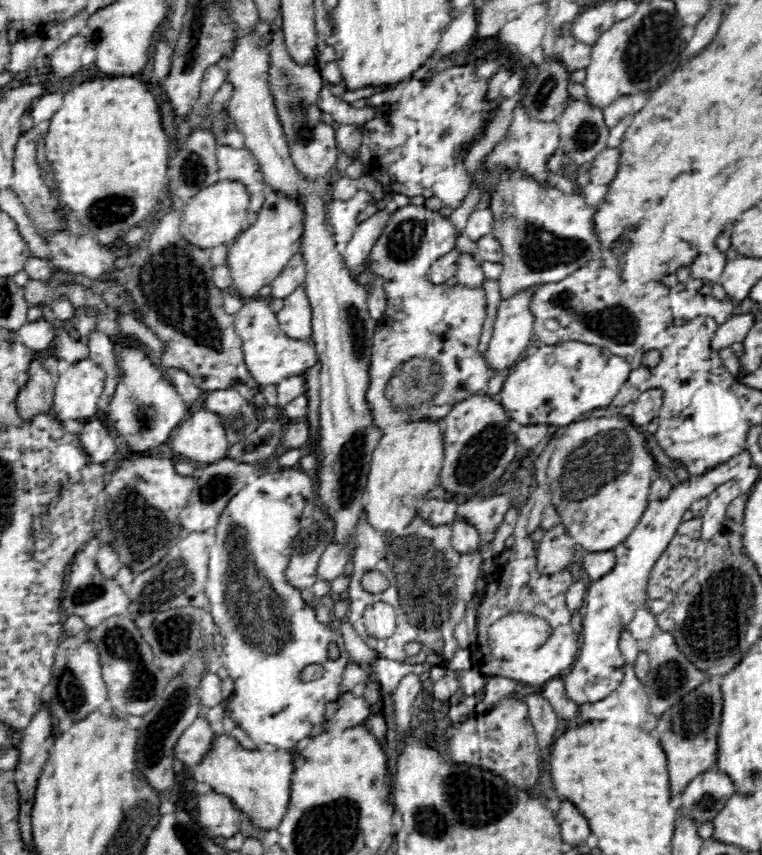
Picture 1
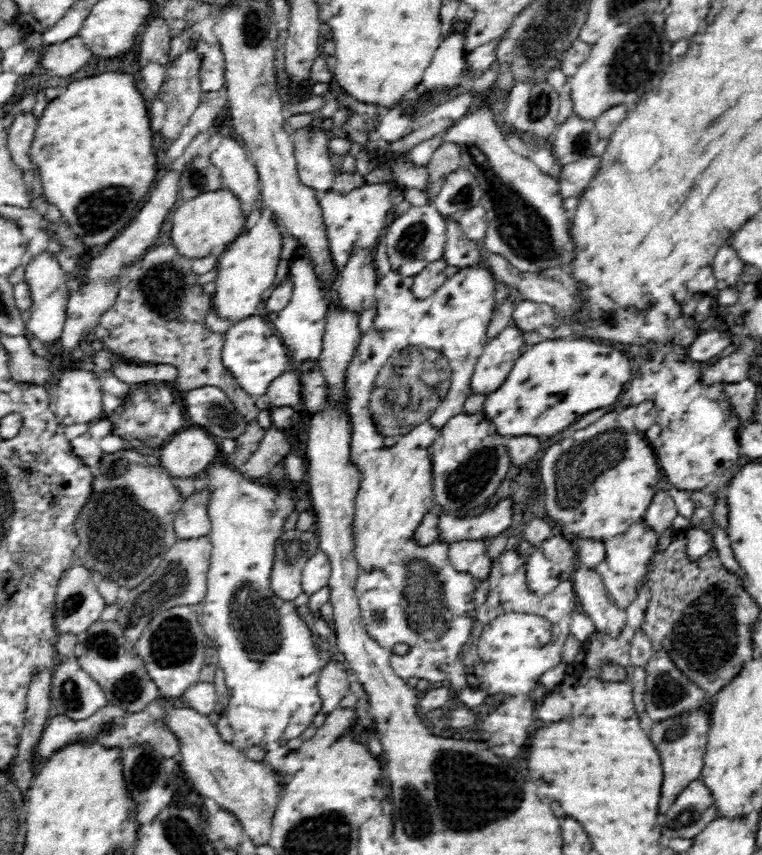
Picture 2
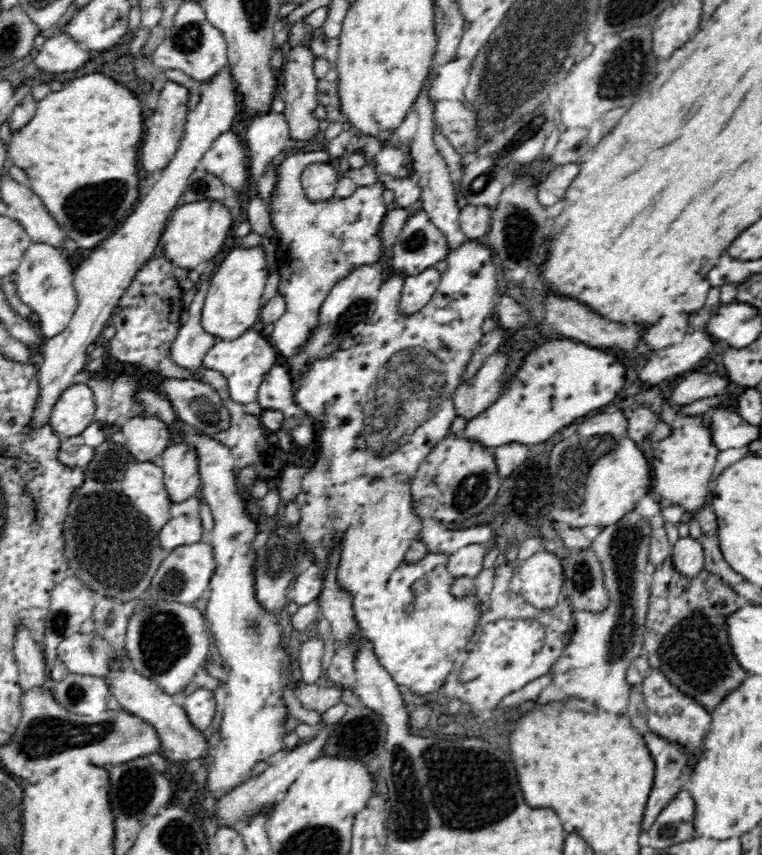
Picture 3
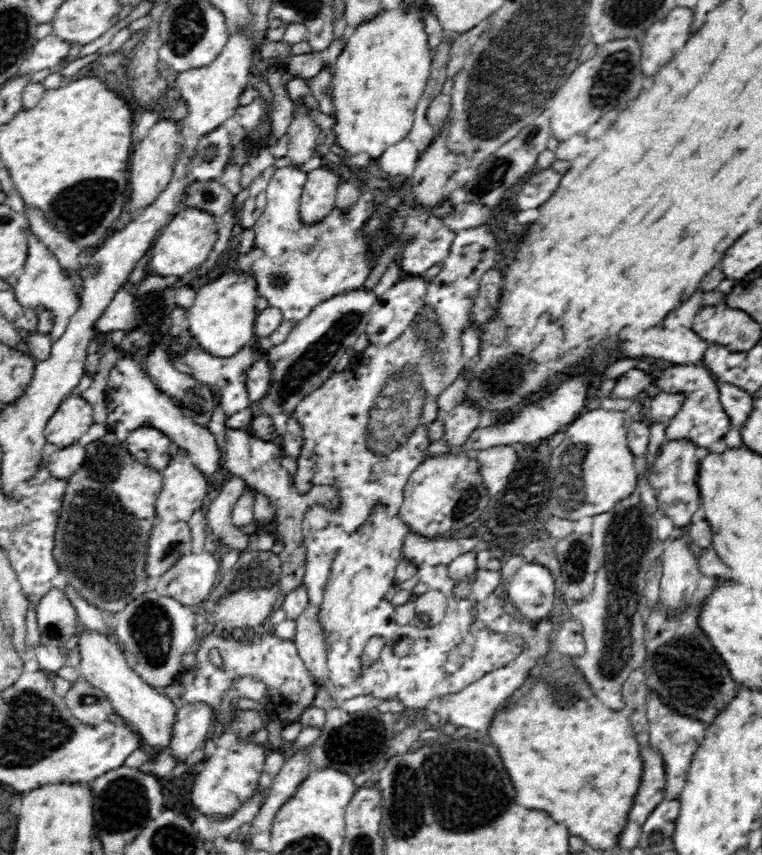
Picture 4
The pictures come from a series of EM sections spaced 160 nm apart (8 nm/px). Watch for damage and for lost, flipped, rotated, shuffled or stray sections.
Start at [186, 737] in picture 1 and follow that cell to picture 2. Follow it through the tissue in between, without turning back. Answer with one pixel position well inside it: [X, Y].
[111, 727]

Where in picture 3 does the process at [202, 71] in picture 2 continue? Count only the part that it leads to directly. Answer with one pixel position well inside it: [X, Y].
[196, 47]

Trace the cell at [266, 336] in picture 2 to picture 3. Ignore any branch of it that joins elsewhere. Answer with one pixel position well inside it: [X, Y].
[244, 362]

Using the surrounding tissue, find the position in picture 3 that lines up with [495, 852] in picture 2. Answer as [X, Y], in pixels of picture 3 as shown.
[495, 852]

